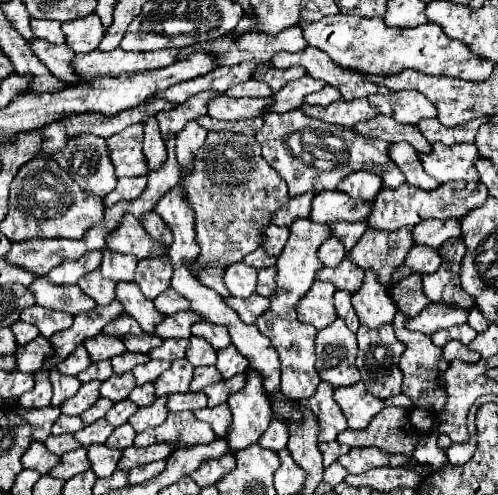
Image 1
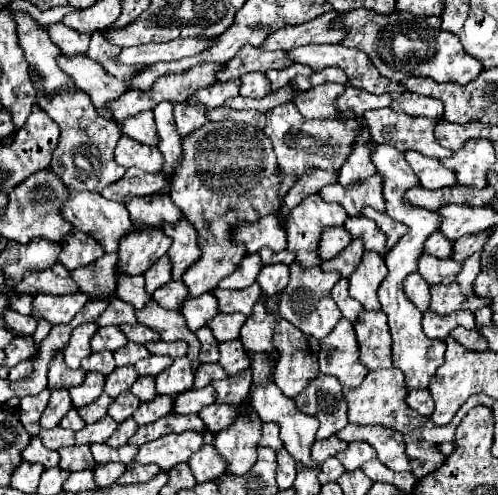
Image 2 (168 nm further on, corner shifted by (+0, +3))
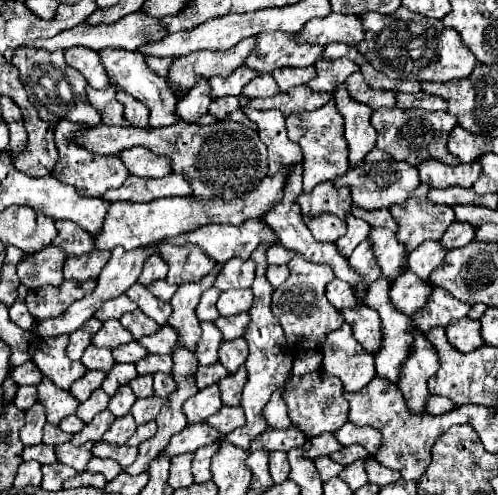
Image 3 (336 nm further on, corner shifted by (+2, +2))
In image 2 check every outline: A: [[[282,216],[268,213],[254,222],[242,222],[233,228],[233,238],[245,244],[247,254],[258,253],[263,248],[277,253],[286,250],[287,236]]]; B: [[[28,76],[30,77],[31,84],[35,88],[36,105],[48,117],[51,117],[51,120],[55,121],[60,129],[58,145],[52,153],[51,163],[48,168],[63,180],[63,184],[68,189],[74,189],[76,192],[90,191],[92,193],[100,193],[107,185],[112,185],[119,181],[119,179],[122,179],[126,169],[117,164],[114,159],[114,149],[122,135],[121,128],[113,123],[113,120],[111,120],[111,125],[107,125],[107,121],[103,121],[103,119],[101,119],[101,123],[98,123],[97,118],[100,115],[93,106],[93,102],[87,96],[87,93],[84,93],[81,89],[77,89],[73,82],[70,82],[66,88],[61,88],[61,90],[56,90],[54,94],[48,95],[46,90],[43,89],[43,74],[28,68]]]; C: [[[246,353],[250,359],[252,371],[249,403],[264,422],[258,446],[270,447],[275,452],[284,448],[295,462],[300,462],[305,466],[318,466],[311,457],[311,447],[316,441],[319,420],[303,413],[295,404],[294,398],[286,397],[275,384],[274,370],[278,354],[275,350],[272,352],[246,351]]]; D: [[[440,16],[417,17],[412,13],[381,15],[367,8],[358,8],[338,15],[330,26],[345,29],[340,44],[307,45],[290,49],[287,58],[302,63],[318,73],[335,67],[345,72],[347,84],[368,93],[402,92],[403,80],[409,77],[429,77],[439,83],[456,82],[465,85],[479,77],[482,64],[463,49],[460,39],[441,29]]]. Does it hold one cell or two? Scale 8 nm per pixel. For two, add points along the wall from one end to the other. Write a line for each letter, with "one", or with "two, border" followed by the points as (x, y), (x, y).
A: one
B: one
C: two, border (264, 422), (271, 421), (279, 427), (279, 435), (284, 447)
D: two, border (340, 44), (359, 48), (374, 67), (387, 79), (401, 82)

